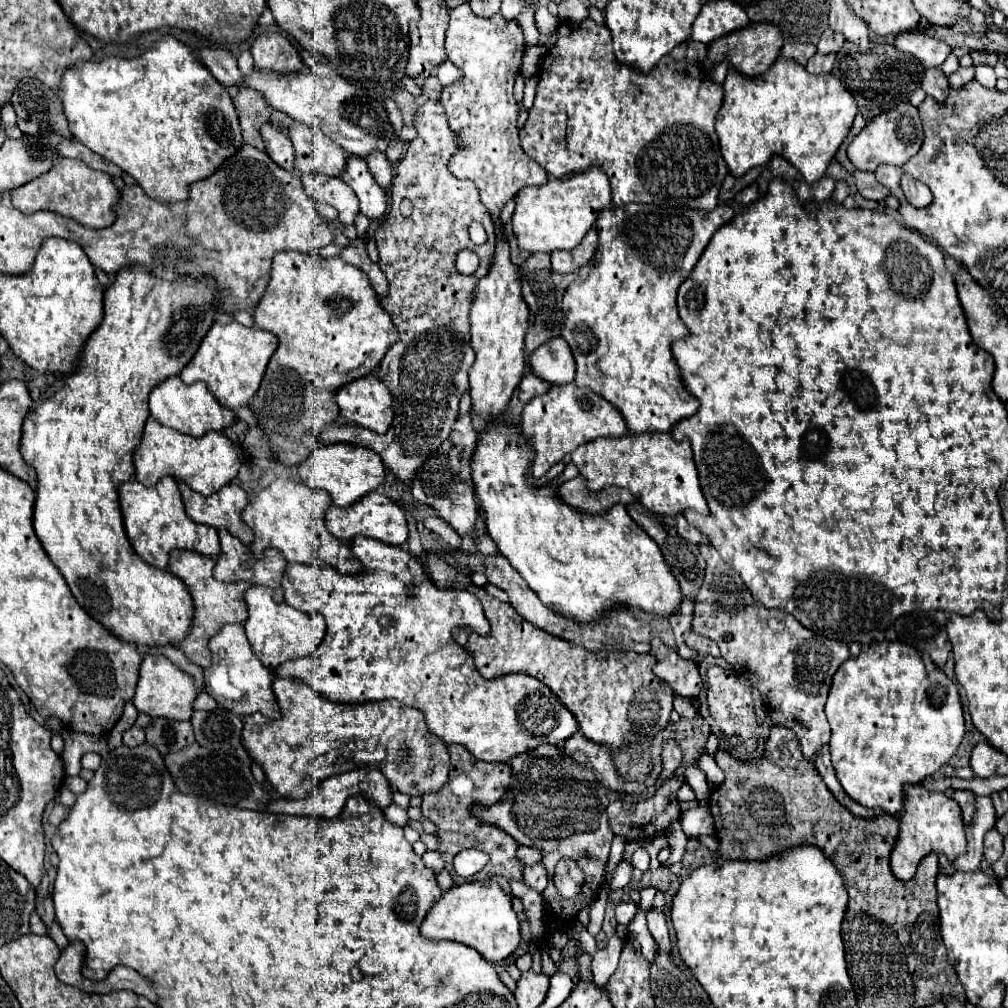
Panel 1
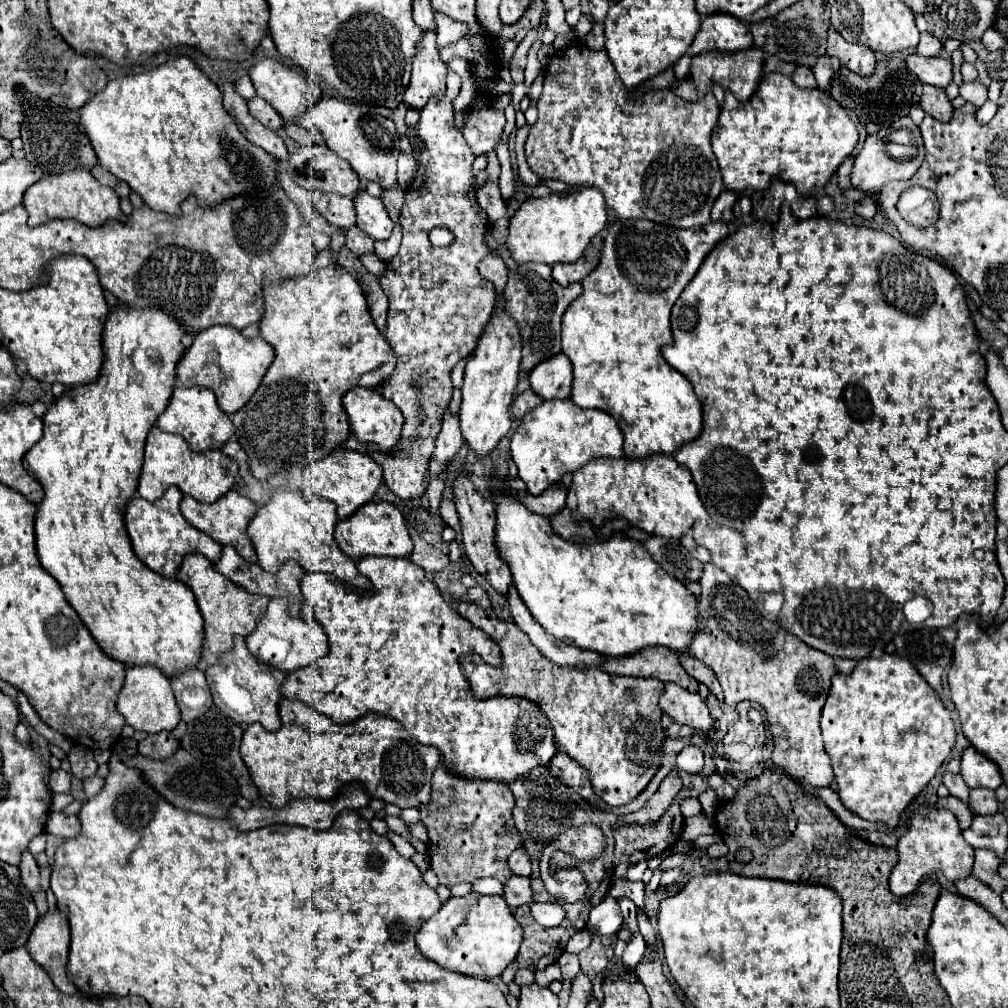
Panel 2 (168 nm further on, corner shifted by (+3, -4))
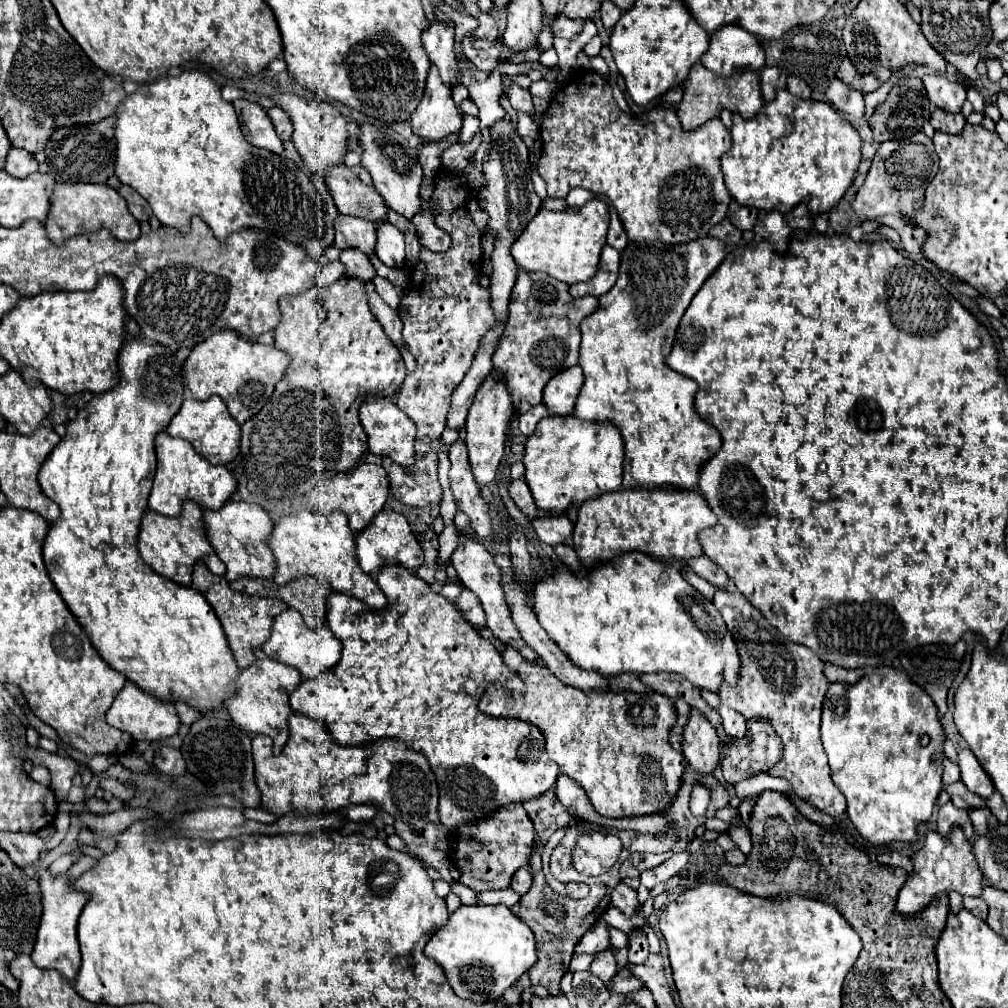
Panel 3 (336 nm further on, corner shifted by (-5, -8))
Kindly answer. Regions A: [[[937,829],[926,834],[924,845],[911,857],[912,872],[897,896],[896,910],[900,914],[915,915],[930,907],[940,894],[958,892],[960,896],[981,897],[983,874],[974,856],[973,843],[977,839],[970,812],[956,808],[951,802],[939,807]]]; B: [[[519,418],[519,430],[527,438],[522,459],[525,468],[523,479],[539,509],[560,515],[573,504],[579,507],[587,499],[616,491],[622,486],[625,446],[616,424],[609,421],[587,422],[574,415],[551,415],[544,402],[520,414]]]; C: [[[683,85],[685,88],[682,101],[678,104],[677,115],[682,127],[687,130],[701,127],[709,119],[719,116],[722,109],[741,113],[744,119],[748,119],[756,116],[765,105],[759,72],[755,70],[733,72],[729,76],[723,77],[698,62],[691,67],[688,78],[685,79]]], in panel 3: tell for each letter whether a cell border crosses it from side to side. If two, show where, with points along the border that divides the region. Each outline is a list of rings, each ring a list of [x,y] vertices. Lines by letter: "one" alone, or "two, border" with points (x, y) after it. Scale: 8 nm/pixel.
A: two, border (936, 830), (943, 834), (957, 825), (972, 843)
B: two, border (551, 415), (545, 416), (527, 438)
C: one

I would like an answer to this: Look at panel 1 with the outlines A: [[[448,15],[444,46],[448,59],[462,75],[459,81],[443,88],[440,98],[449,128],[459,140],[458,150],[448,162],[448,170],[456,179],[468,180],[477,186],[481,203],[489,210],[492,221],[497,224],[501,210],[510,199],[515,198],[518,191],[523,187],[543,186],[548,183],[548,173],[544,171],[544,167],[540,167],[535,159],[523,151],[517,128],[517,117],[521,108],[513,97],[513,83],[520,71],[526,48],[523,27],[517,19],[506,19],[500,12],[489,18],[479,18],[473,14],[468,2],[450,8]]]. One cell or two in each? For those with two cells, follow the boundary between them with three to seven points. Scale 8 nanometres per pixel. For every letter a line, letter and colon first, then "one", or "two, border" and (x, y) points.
A: one

